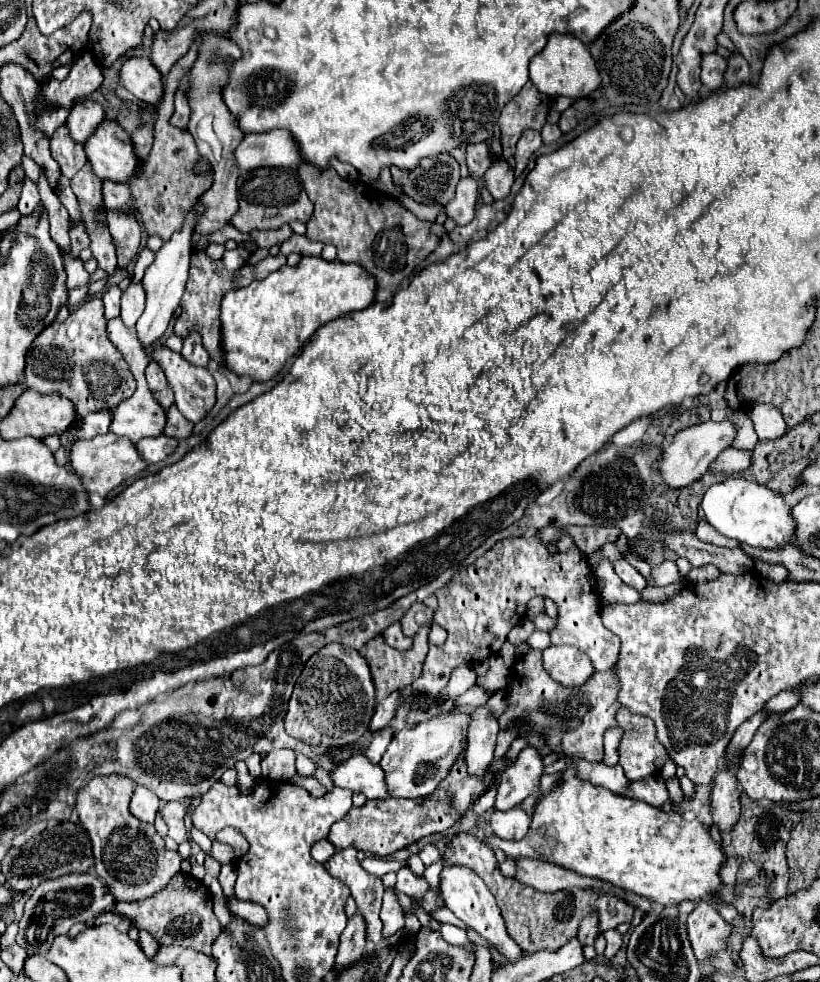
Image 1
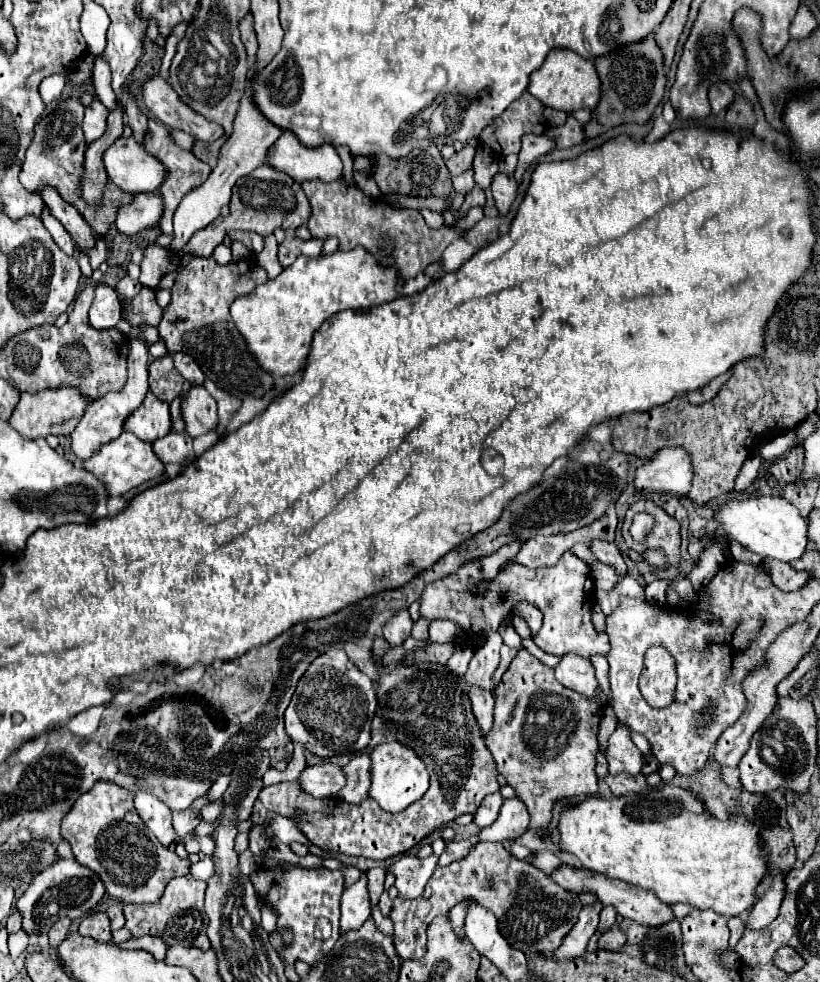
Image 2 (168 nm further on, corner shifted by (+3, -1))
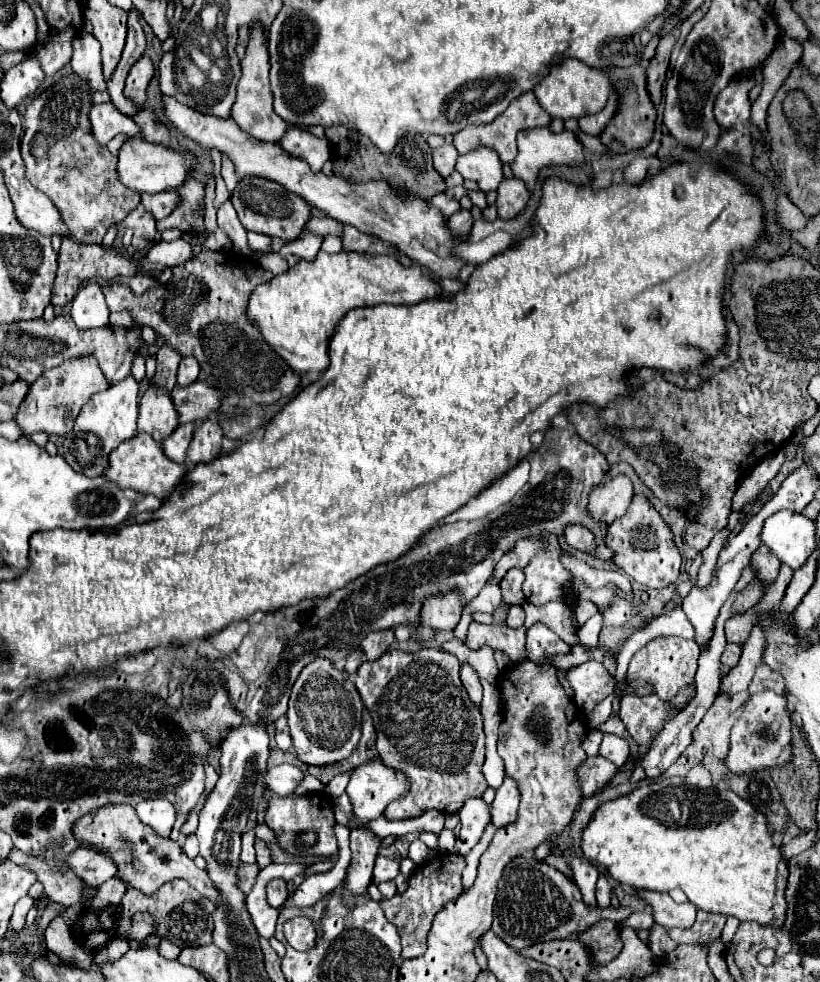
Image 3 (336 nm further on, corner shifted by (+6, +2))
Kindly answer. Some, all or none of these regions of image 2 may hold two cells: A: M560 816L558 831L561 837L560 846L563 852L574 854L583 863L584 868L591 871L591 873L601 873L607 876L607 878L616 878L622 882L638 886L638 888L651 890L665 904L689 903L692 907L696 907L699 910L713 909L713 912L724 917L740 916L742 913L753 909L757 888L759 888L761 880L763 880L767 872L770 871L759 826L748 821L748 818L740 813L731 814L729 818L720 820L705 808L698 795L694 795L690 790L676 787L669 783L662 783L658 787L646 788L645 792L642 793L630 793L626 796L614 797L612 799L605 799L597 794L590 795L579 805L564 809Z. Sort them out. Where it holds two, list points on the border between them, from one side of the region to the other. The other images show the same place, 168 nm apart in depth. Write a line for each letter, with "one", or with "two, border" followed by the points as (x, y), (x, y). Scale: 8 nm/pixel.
A: one

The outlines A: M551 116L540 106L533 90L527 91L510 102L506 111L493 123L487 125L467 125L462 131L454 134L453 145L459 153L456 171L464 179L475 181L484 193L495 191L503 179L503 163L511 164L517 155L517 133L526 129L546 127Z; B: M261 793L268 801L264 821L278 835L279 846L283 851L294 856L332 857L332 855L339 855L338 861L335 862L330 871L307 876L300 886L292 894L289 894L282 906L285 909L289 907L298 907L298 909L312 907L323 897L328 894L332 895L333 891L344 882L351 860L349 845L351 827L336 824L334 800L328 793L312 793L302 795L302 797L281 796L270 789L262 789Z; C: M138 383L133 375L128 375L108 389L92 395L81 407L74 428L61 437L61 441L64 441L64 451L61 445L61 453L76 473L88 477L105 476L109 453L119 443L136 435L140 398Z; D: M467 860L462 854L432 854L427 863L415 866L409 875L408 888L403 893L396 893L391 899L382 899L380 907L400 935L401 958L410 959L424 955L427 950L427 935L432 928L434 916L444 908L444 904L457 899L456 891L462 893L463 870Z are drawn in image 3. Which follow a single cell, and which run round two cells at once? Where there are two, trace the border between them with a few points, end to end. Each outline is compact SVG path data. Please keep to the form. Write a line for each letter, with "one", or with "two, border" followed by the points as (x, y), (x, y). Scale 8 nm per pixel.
A: two, border (459, 155), (475, 148), (489, 147), (503, 162)
B: two, border (336, 824), (334, 826), (334, 833), (338, 843), (339, 854)
C: one
D: one

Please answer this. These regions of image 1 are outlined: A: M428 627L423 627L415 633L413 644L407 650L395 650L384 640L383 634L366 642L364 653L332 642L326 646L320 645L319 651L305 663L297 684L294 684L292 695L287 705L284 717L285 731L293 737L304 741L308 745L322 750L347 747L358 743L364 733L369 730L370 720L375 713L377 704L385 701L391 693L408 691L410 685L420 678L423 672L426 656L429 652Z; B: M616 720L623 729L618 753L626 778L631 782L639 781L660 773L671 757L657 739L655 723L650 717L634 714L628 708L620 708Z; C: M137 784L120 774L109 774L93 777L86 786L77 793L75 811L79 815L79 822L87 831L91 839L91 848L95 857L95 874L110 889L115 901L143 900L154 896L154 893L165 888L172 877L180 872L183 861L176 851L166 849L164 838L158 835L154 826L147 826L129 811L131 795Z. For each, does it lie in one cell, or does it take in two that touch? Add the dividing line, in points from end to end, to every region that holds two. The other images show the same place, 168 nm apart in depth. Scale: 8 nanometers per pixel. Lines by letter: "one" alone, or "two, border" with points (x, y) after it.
A: two, border (364, 653), (371, 678), (377, 703)
B: one
C: one

